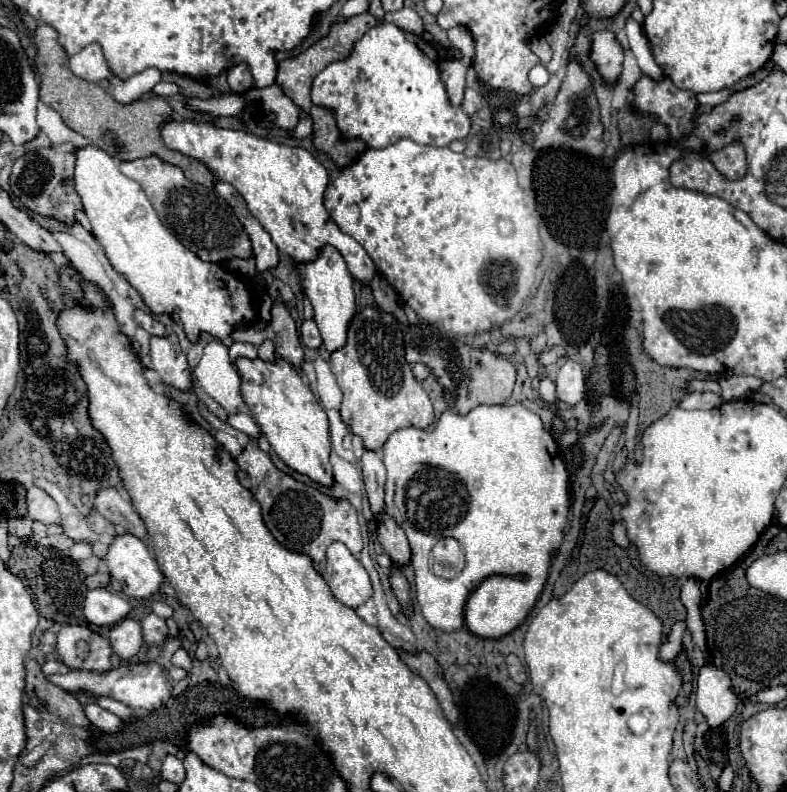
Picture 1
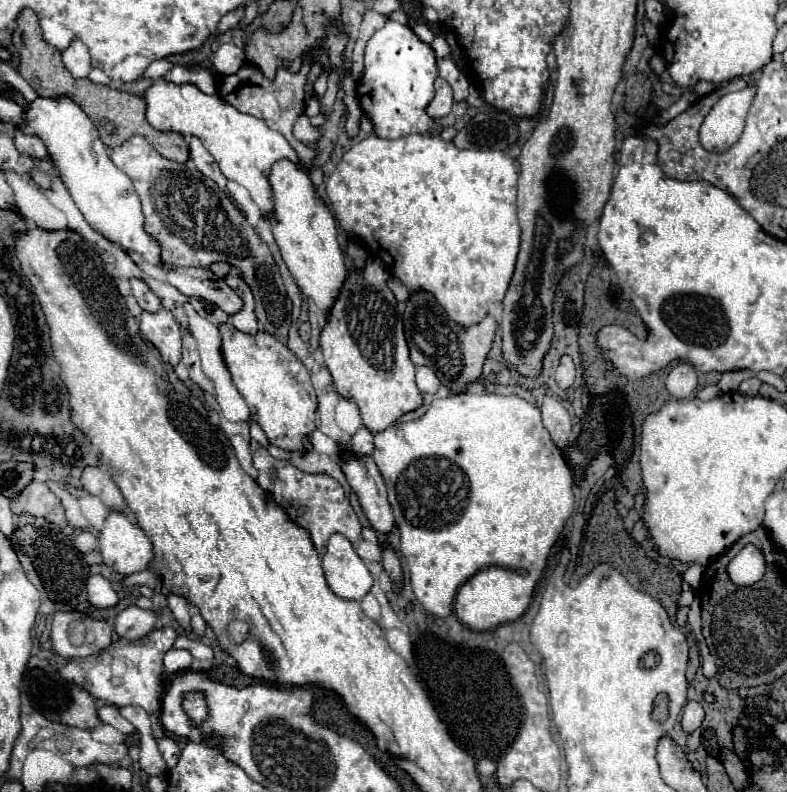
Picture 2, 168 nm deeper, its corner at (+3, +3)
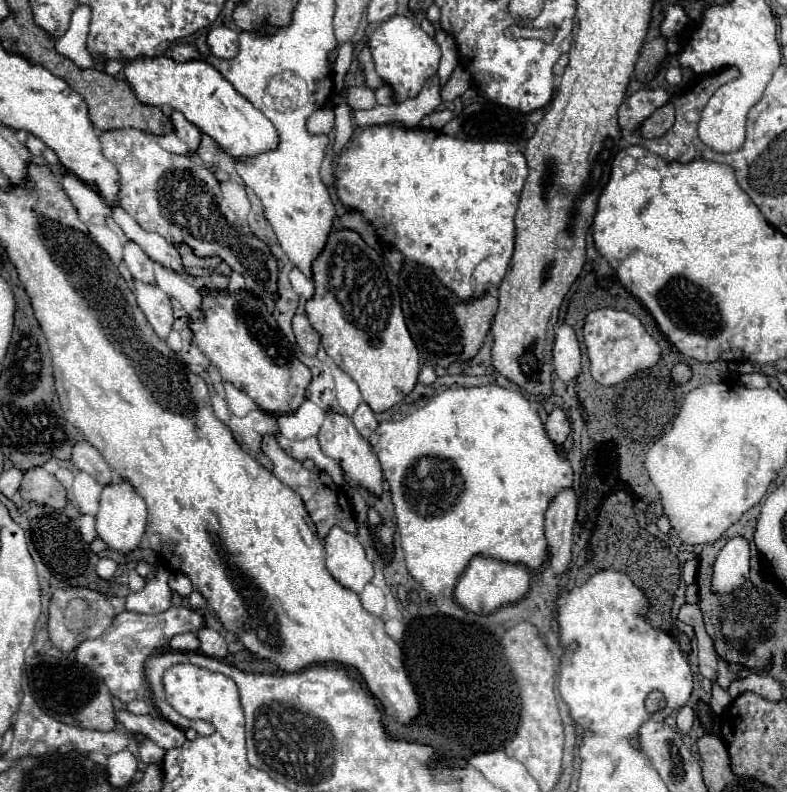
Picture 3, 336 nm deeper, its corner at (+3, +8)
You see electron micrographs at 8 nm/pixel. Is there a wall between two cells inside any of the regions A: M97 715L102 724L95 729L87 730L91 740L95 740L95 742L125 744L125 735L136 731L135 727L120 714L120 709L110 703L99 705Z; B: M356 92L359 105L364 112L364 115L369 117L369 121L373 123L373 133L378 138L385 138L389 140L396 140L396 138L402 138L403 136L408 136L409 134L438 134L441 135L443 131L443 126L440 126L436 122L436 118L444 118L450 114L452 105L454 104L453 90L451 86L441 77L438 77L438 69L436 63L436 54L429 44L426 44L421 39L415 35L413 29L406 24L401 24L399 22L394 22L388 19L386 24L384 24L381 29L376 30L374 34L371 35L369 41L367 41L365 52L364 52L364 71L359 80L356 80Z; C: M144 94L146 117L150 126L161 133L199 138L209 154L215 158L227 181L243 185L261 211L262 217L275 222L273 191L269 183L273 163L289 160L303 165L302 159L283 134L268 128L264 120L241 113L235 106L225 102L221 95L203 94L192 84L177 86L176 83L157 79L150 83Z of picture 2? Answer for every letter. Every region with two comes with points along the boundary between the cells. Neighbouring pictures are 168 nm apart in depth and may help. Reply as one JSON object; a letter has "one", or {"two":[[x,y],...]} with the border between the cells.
{"A":{"two":[[102,724],[107,723],[124,735]]},"B":{"two":[[438,77],[433,83],[434,93],[432,99],[425,108],[426,112],[435,119]]},"C":"one"}

